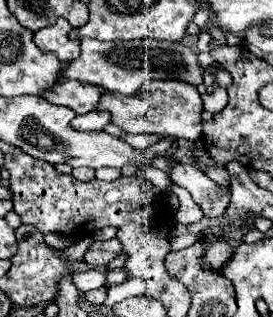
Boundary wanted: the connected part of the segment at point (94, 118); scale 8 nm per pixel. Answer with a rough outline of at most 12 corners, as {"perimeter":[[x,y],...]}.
{"perimeter":[[92,110],[76,116],[72,128],[100,132],[110,124],[110,112]]}

